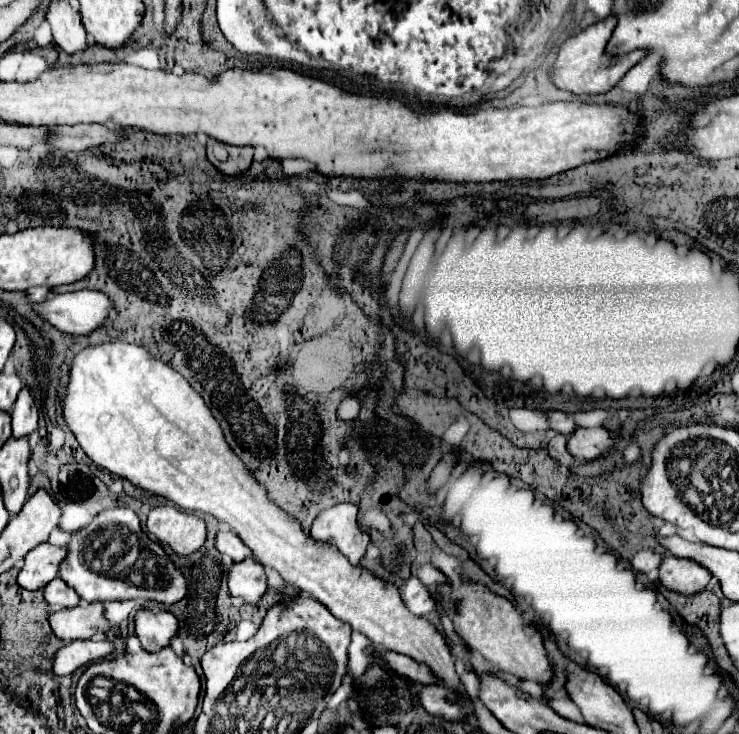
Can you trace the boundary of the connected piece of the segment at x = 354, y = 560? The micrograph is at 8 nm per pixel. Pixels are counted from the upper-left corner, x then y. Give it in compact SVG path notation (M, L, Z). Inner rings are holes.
M352 502L336 504L320 512L310 530L312 538L336 546L350 564L358 566L368 546L368 534L358 528L358 506Z

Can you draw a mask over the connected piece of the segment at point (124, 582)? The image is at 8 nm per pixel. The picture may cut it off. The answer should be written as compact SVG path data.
M130 508L102 510L88 526L72 534L66 548L68 554L58 576L86 602L144 598L174 604L186 596L182 572L168 560L162 546L142 532L140 520Z

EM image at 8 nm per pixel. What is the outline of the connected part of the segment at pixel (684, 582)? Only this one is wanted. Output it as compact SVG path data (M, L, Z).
M666 556L662 566L660 566L660 582L674 592L680 594L696 594L702 592L712 574L702 566L696 564L694 560L688 558L676 558L676 556Z

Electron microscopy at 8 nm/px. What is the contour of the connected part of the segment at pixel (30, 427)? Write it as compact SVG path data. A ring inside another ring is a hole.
M22 388L18 394L18 400L12 408L12 436L22 438L30 436L38 428L38 408L34 404L32 392L28 388Z

